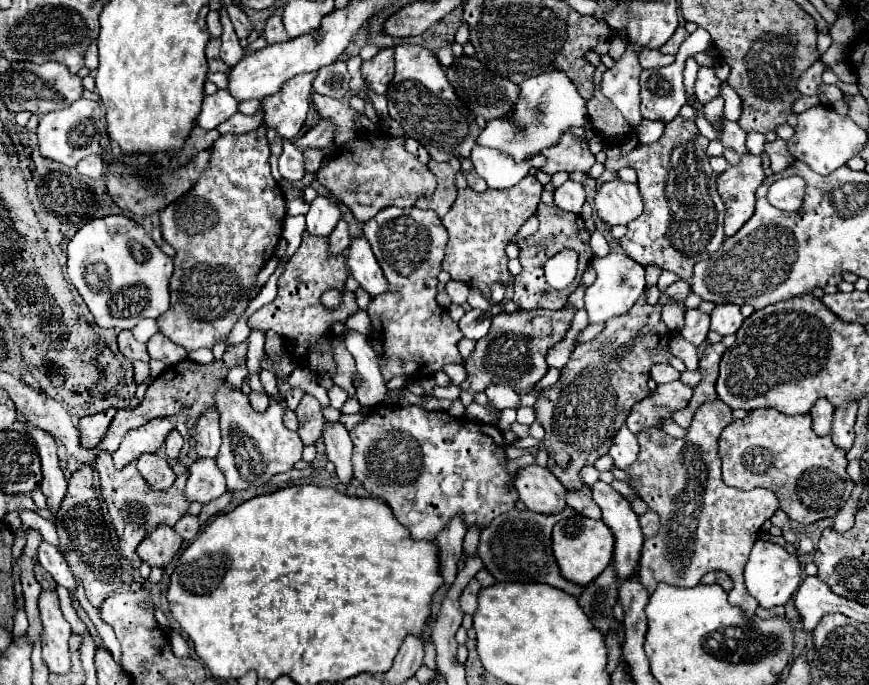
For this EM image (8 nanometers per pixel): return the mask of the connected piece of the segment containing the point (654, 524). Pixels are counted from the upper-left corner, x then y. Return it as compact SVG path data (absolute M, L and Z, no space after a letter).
M646 511L644 515L640 515L638 517L638 521L640 521L640 527L642 527L642 531L644 531L644 535L646 537L654 537L656 533L658 533L658 527L660 527L660 517L654 513L654 511Z

